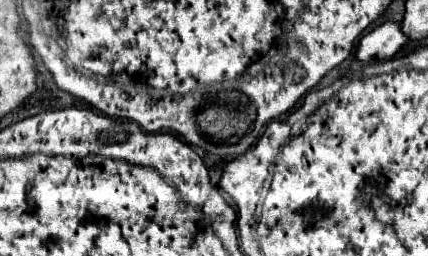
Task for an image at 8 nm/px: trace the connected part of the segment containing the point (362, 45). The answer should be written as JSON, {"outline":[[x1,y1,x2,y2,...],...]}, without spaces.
{"outline":[[385,22,383,26,375,28,373,32,365,34,361,38,355,58,359,62,389,60,405,46,405,42,407,42,407,38,401,32,401,26,395,22]]}

